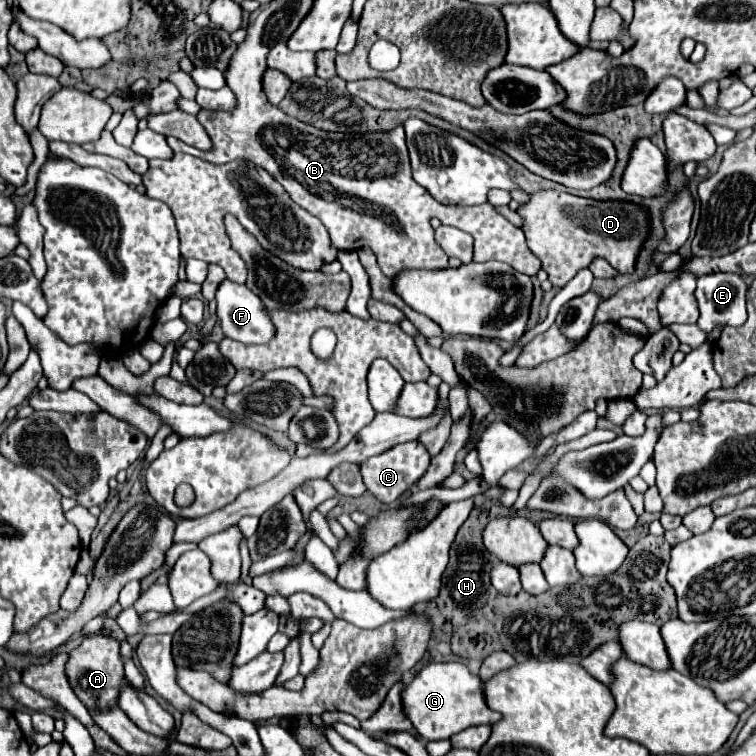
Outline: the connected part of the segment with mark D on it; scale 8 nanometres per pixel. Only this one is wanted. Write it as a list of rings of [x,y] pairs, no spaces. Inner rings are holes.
[[[555,189],[537,191],[527,203],[519,205],[523,233],[529,249],[541,259],[549,281],[565,287],[579,269],[589,267],[595,257],[607,259],[619,273],[633,273],[645,239],[651,233],[649,209],[633,201],[597,201]]]

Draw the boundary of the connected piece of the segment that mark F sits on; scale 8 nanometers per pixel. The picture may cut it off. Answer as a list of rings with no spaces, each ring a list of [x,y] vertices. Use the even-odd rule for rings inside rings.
[[[227,279],[227,281],[223,281],[223,285],[219,285],[215,299],[217,299],[217,317],[219,317],[225,337],[247,343],[247,345],[251,345],[251,343],[263,345],[275,337],[275,325],[271,321],[267,307],[247,285],[235,285]]]

